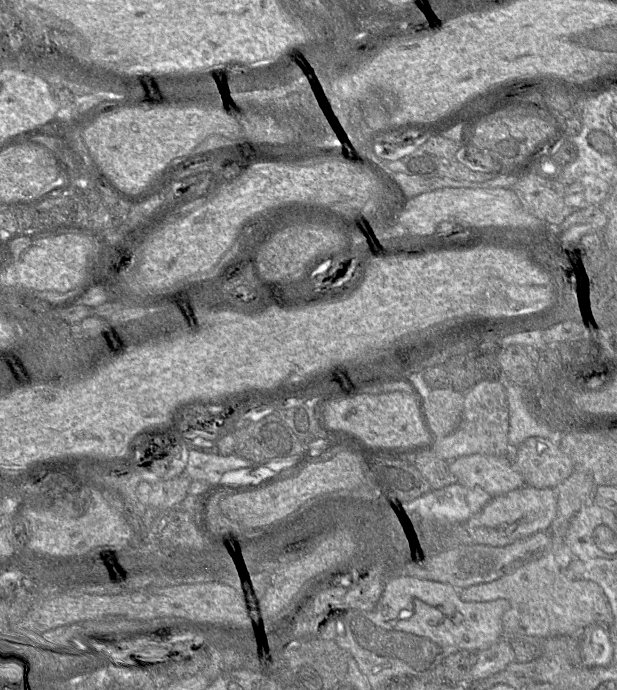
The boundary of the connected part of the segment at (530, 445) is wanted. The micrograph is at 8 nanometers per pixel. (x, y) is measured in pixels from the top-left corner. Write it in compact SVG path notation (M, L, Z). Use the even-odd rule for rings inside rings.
M530 437L523 441L517 448L512 448L511 459L517 469L522 473L525 483L536 488L556 488L575 471L571 458L560 449L559 444L543 437Z

